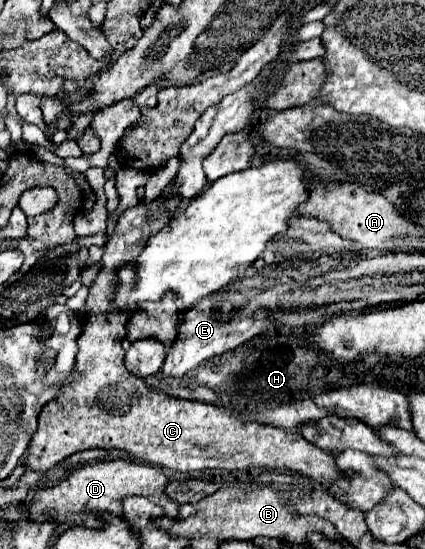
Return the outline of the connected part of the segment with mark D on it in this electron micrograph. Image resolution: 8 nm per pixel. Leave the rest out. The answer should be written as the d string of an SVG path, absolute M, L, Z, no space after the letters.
M100 460L94 464L84 464L70 472L66 478L56 482L56 486L38 490L30 504L30 520L36 522L76 522L84 512L86 528L102 528L104 522L98 518L98 512L110 512L122 516L122 500L126 496L148 496L154 504L164 508L168 518L178 516L178 504L166 494L166 476L160 466L144 464L144 462L128 462L128 460Z

